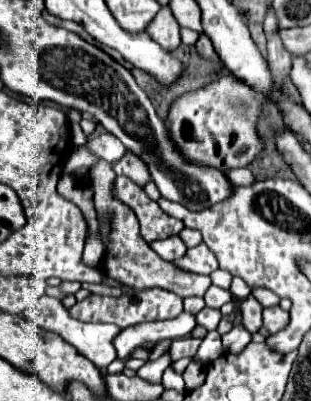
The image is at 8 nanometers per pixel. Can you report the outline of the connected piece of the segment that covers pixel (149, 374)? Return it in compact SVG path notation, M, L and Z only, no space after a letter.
M166 350L160 358L156 358L156 360L148 360L136 374L140 376L140 378L144 378L144 380L148 380L148 382L160 382L160 378L162 378L162 372L170 366L170 352Z

